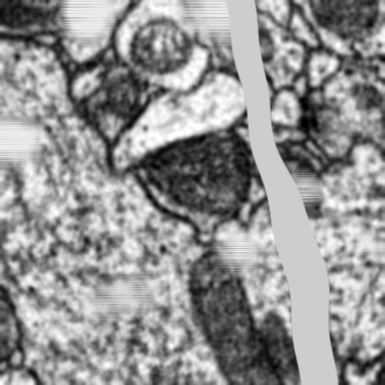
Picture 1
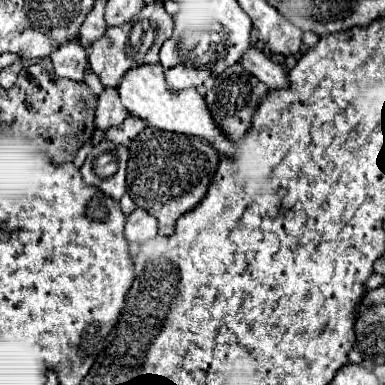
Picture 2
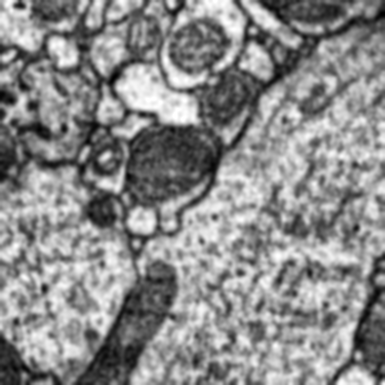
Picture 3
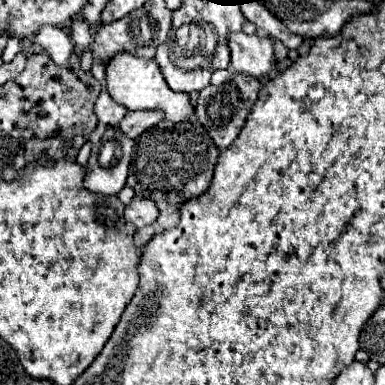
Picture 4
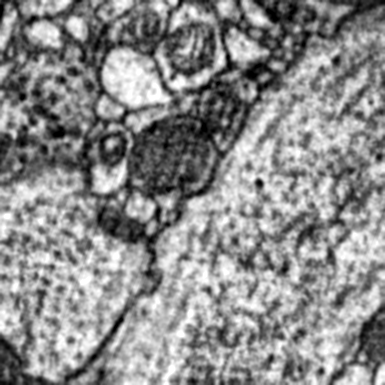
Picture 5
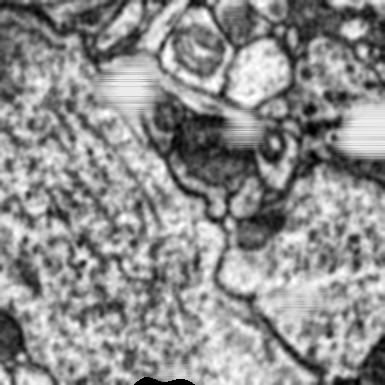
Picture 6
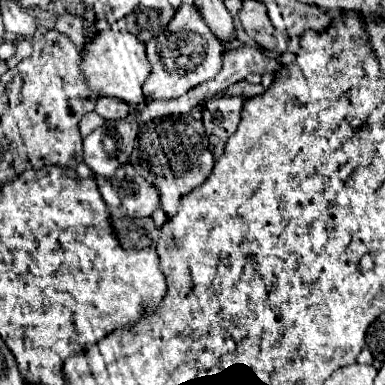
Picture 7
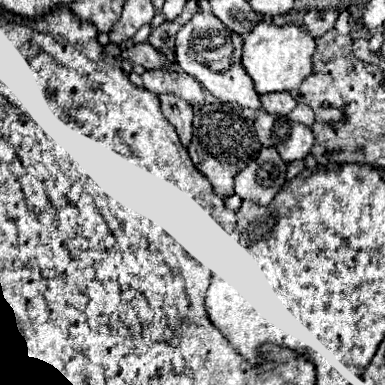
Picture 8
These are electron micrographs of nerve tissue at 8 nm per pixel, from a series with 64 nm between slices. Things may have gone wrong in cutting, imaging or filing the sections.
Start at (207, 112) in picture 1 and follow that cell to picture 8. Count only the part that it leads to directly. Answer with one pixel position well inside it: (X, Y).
(276, 58)

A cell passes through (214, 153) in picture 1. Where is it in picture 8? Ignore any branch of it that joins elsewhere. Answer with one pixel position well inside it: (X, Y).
(222, 138)

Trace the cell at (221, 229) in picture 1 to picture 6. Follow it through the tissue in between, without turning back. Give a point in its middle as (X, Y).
(246, 201)

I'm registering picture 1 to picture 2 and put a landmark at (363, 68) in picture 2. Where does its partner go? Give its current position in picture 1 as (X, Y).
(1, 72)

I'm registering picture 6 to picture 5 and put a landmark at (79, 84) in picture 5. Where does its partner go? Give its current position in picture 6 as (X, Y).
(305, 84)

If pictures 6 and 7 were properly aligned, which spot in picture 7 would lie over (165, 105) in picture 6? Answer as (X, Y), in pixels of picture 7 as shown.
(219, 105)

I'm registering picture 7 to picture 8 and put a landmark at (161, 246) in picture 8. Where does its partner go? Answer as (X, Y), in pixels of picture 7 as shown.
(210, 234)

